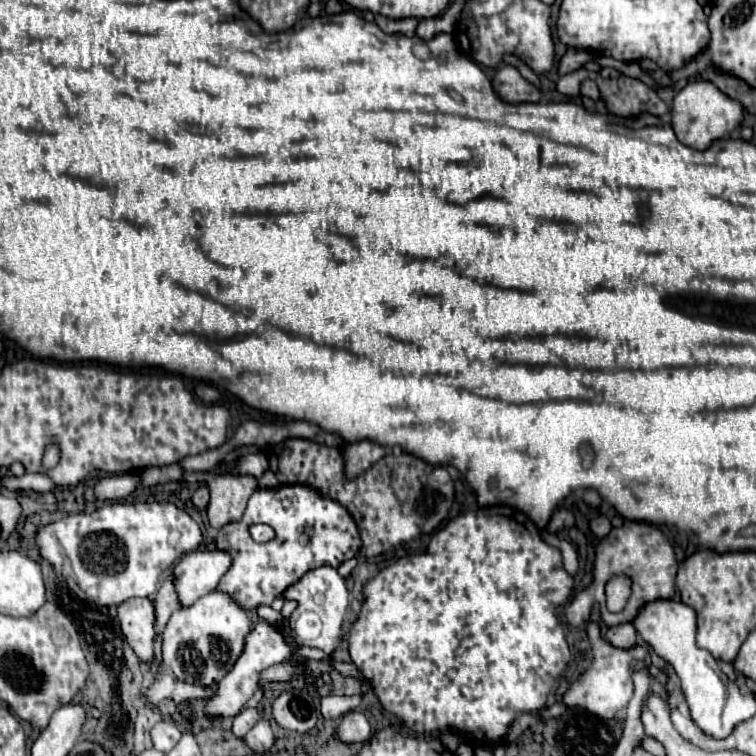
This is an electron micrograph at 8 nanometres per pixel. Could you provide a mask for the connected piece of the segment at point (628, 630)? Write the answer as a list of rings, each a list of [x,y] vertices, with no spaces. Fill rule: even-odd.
[[[631,622],[617,624],[613,628],[607,628],[607,632],[603,634],[603,640],[613,644],[615,648],[631,648],[635,644],[635,628]]]

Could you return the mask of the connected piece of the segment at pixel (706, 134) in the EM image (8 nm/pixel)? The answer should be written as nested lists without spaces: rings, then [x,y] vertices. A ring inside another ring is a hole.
[[[695,80],[689,82],[685,88],[681,88],[671,104],[671,126],[679,138],[679,142],[683,142],[689,148],[695,150],[707,150],[715,140],[721,140],[725,136],[729,136],[731,130],[739,128],[743,120],[743,110],[741,106],[737,106],[737,102],[733,102],[729,96],[721,94],[721,90],[717,90],[717,86],[713,86],[711,82],[705,80]]]

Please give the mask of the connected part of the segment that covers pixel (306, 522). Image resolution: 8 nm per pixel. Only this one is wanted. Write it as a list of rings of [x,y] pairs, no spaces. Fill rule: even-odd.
[[[287,484],[277,488],[256,489],[249,498],[247,510],[239,522],[225,524],[217,534],[217,548],[233,554],[233,566],[221,578],[217,590],[233,594],[245,610],[271,604],[289,586],[301,580],[309,570],[331,566],[339,568],[361,550],[363,542],[353,516],[335,500],[321,496],[315,488],[303,484]],[[265,522],[273,526],[275,540],[257,544],[249,536],[249,526]]]

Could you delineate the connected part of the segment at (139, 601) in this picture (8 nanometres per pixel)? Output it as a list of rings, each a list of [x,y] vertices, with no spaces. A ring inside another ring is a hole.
[[[129,598],[117,608],[121,632],[143,664],[157,664],[155,656],[155,606],[149,598]]]

